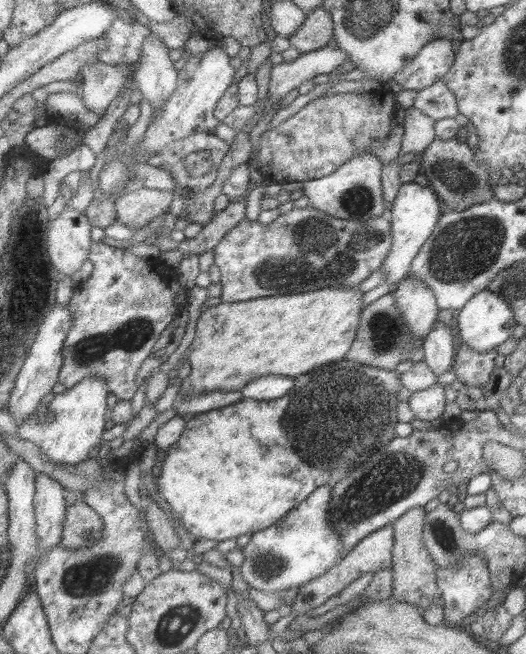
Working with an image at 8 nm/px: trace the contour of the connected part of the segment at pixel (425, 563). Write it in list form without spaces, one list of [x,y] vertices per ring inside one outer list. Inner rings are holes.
[[[425,508],[412,509],[392,524],[396,533],[392,567],[394,571],[393,596],[403,602],[418,606],[422,610],[431,606],[435,600],[442,599],[442,591],[438,588],[439,567],[423,541],[427,514]]]

